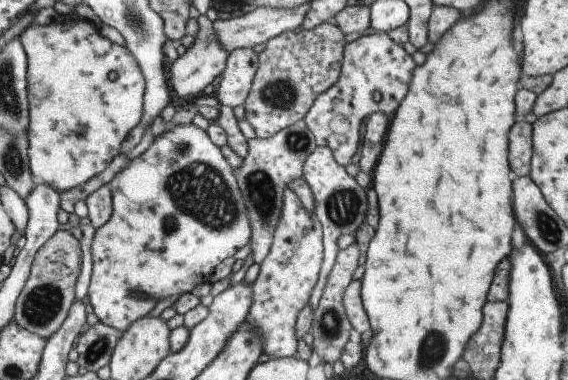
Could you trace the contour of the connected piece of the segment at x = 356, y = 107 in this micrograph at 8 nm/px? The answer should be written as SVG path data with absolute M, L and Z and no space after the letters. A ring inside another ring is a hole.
M365 32L349 38L343 51L338 81L316 97L309 112L303 117L315 143L328 146L341 166L350 164L358 151L364 119L376 112L390 116L396 113L396 107L408 91L415 67L412 56L400 44L394 43L386 32ZM376 91L380 93L380 101L374 101Z

